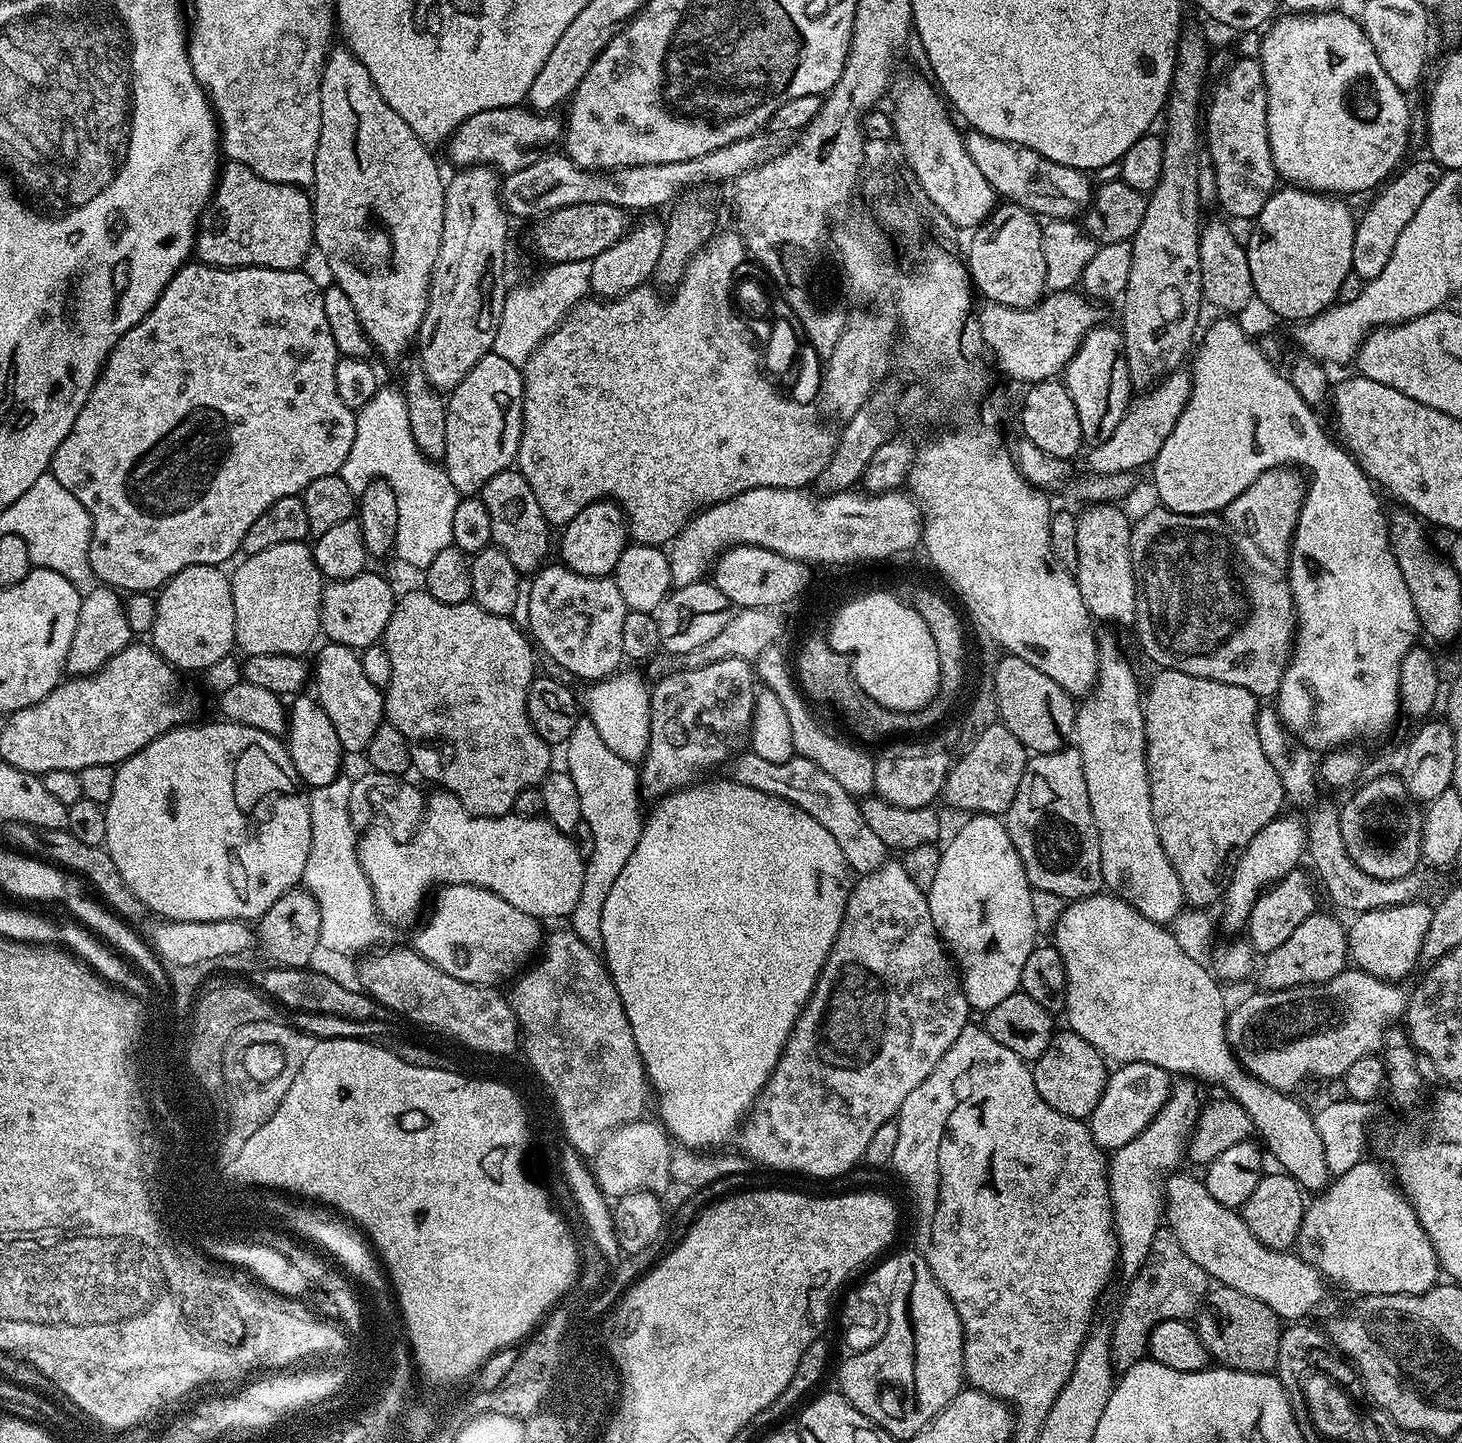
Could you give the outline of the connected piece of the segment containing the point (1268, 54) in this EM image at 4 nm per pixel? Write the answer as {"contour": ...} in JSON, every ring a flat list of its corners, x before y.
{"contour":[[1336,11,1284,14,1284,17,1280,16,1271,21,1270,27,1267,29,1269,32,1265,34,1264,41,1260,44,1258,59,1266,82,1266,130,1270,138,1270,154,1274,158,1277,177,1289,185,1325,194,1368,191,1371,193,1373,190,1379,189,1401,167,1402,161,1405,159,1405,157,1403,158,1404,150,1410,146,1409,97,1401,92,1398,86,1394,86,1394,82,1390,82,1386,70,1382,70,1382,62,1378,62,1378,54,1374,54,1374,46,1370,46,1370,38,1366,38,1359,19,1352,17,1351,20,1346,13]]}

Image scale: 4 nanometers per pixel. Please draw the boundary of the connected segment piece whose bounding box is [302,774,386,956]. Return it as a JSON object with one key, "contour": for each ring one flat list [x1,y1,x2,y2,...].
{"contour":[[341,774,334,782,326,786,318,786,308,792,310,806,310,854,306,854,306,870,302,881,303,887,316,899,321,910,321,932,319,947,328,952,337,952,340,956,348,956,351,952,367,953,375,949,376,944,384,936,385,921,376,908,376,899,372,893,370,882,360,865,358,833,354,822,350,822,350,790,352,780]]}

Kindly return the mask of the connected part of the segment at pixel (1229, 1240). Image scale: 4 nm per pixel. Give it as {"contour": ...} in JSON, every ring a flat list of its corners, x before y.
{"contour":[[1173,1174,1166,1181,1166,1224,1178,1238,1182,1250,1202,1266,1217,1285,1250,1294,1266,1302,1284,1322,1300,1322,1324,1300,1326,1281,1295,1251,1268,1248,1251,1232,1241,1213,1210,1198,1203,1179]]}

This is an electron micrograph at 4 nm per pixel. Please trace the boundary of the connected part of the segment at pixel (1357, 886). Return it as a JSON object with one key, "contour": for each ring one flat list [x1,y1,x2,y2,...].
{"contour":[[1320,804,1317,806,1316,809,1313,810,1312,813,1309,814,1309,816,1306,816,1306,827,1308,829,1308,846,1306,849,1306,856,1307,859,1310,861,1312,859,1312,864,1314,867,1316,867,1315,875,1318,877,1320,875,1319,883,1322,885,1324,883,1324,888,1326,891,1328,891,1328,896,1330,899,1333,900,1334,903,1337,904,1337,906,1342,909,1348,911,1348,914,1359,914,1362,912,1369,912,1372,909,1380,909,1380,908,1389,908,1390,906,1398,906,1399,904,1410,904,1416,901,1419,901,1421,898,1427,897,1424,896,1428,892,1428,876,1426,873,1423,872,1423,870,1417,870,1414,872,1411,872,1410,874,1406,874,1402,878,1398,878,1397,880,1379,880,1378,878,1374,878,1370,874,1366,874,1362,870,1358,870,1358,866,1354,862,1354,858,1350,858,1350,854,1346,850,1346,846,1342,842,1342,830,1340,829,1340,808,1337,807,1337,805,1332,804]]}

